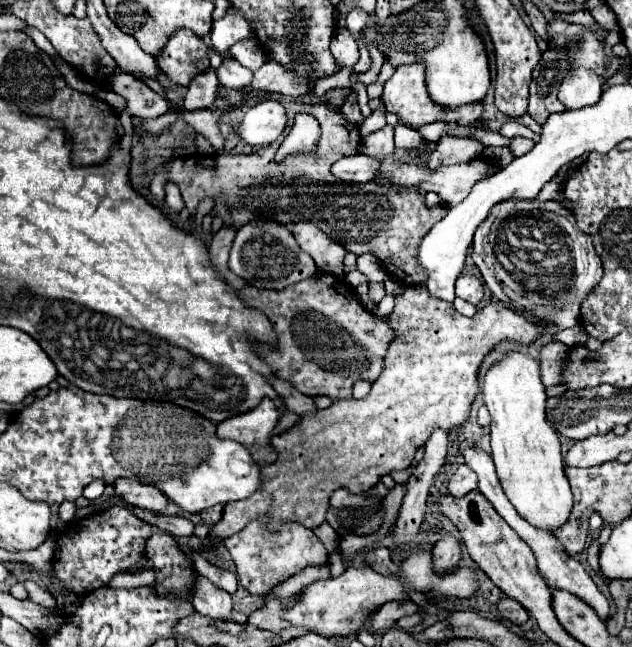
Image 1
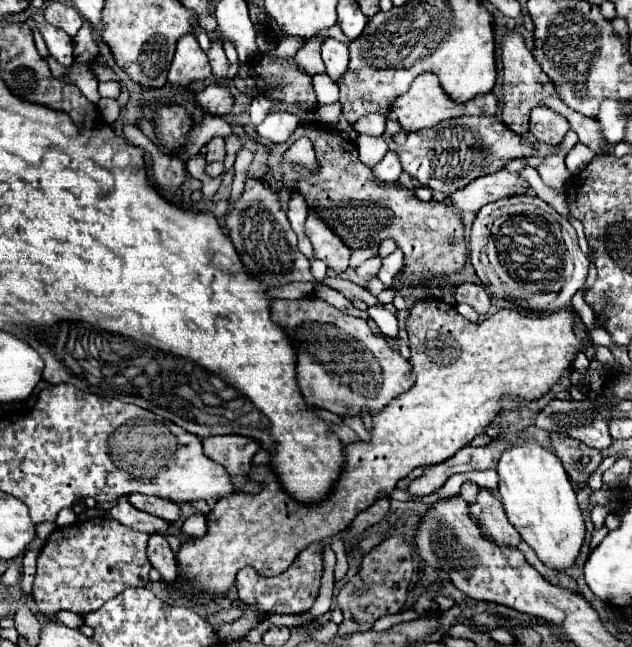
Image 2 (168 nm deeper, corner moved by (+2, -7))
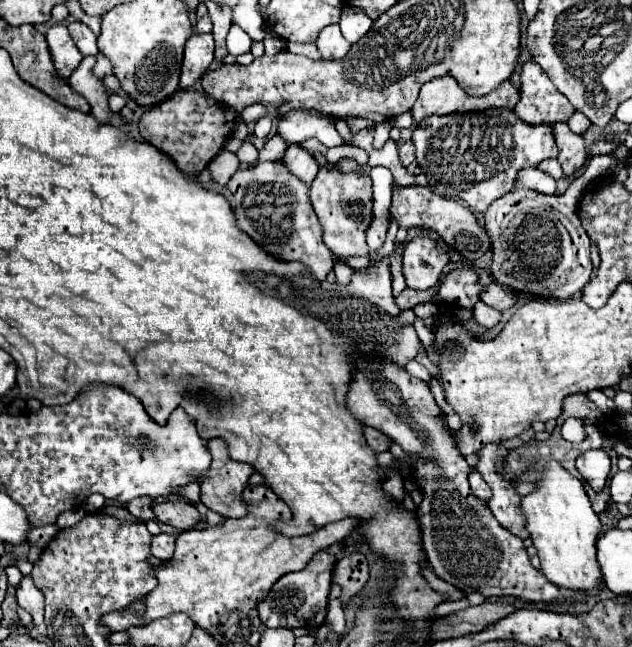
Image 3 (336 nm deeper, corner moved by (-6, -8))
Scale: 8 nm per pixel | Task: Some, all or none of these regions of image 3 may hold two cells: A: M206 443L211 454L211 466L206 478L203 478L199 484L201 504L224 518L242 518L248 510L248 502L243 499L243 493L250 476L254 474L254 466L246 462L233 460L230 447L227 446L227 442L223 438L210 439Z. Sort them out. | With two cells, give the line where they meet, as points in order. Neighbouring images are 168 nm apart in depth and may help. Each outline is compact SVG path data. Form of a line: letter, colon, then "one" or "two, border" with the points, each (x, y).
A: one

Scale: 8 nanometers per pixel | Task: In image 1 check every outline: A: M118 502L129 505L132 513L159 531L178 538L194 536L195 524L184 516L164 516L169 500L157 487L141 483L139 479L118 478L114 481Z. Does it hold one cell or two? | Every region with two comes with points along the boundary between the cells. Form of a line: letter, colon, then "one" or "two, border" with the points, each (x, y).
A: two, border (131, 509), (141, 508), (161, 513)

